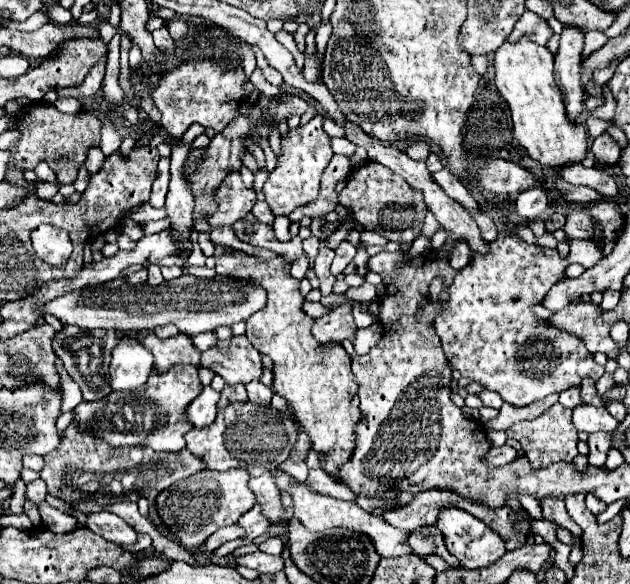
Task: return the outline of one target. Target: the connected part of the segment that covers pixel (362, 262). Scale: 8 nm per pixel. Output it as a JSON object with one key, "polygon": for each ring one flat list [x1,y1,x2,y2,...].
{"polygon":[[360,244,358,246,358,254,354,257,354,259,349,263,349,265,345,268,344,274,358,273,362,278,366,278,366,274,370,272,368,270,368,258,370,258,370,254,366,252,366,244]]}

